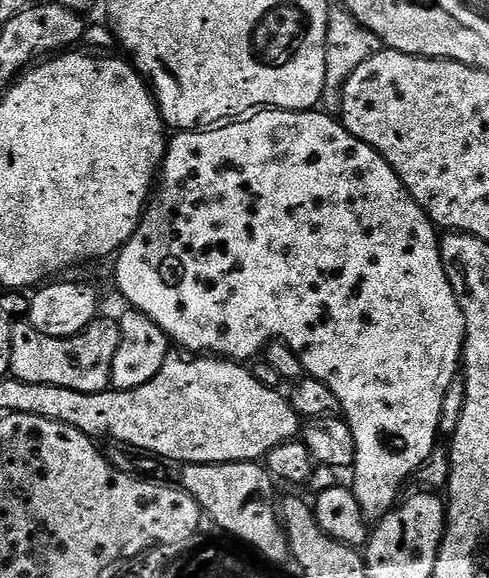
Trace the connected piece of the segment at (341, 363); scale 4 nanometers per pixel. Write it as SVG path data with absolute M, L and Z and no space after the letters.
M309 110L306 112L283 112L282 118L276 120L276 130L270 130L270 136L260 136L260 138L250 138L246 136L246 128L239 122L228 122L223 126L217 126L207 130L198 132L176 132L175 135L167 141L166 151L164 154L164 162L160 165L158 173L158 183L155 185L154 191L151 193L150 199L144 209L144 214L140 218L140 224L136 227L136 233L124 243L124 247L120 249L116 260L116 288L124 295L124 300L135 311L141 312L144 316L149 316L163 332L168 335L169 341L173 345L176 344L177 349L183 350L188 354L207 354L212 358L223 358L233 362L248 362L251 356L259 357L263 353L265 344L269 342L279 341L281 344L287 344L289 350L294 353L302 362L305 373L311 379L320 380L326 386L330 386L330 390L334 394L334 398L338 398L340 403L340 412L343 419L348 421L350 430L354 434L354 446L356 447L356 462L354 471L351 473L352 481L350 487L353 494L358 498L360 509L364 512L365 517L379 518L385 516L387 512L392 511L397 503L398 497L401 495L400 487L404 484L407 476L415 477L417 472L424 463L430 458L431 452L438 447L436 441L436 432L441 431L440 415L442 414L442 402L444 396L448 393L448 387L453 384L458 376L458 365L462 360L462 349L464 347L464 315L458 306L458 298L454 294L454 290L450 286L450 282L446 278L446 270L442 266L442 258L440 257L440 242L438 239L437 229L431 220L418 205L414 202L414 198L409 194L404 184L398 178L398 174L394 169L386 163L380 155L370 146L366 146L366 142L362 142L358 138L354 138L354 134L350 134L344 129L343 123L335 115L329 114L324 110Z

